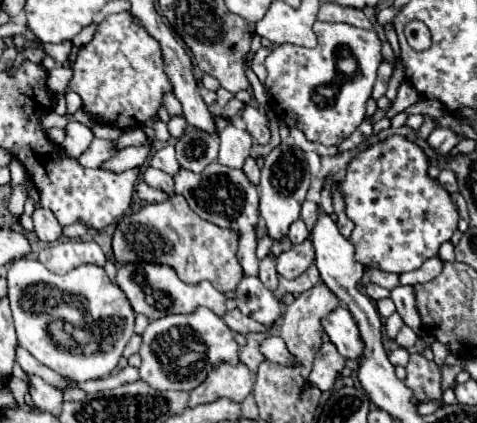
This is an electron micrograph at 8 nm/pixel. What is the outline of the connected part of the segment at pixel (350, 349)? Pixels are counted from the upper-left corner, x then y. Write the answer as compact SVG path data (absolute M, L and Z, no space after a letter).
M344 306L332 310L330 316L322 320L322 324L324 324L326 334L336 344L338 352L344 358L356 360L356 362L362 360L362 356L364 356L364 342L362 342L358 324L354 322L352 314Z

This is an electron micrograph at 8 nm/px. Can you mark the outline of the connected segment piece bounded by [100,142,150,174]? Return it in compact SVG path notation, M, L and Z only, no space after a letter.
M150 142L146 146L140 146L140 148L126 148L126 150L120 150L114 158L110 158L110 162L102 162L102 170L110 170L114 174L120 174L120 172L126 172L126 170L132 170L132 168L140 168L146 160L150 152Z

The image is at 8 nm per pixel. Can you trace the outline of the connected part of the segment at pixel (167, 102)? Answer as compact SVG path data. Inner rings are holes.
M168 93L164 96L163 106L168 111L170 117L172 116L184 116L182 112L182 106L180 102L176 99L173 93Z

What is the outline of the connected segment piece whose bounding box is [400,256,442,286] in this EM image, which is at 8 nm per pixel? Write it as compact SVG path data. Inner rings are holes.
M438 256L428 258L418 270L404 272L400 274L400 286L414 286L414 284L424 284L434 280L442 272L442 260Z

